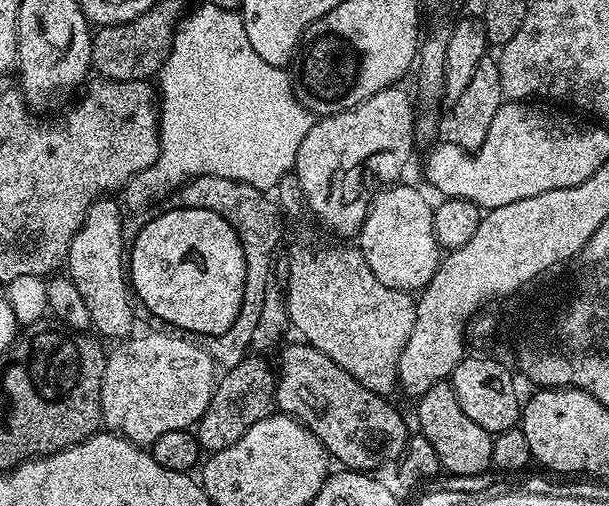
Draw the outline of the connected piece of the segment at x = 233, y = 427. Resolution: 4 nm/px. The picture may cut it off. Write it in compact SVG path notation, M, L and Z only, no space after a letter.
M247 356L236 367L222 371L221 377L215 383L215 390L211 393L209 408L205 408L205 412L199 417L197 423L197 437L199 445L204 451L224 450L229 448L229 444L237 444L237 440L241 440L241 436L245 436L245 432L249 432L249 428L253 428L253 424L257 424L257 420L266 418L276 409L275 379L277 374L272 367L271 370L267 367L267 362L263 358L266 357Z

